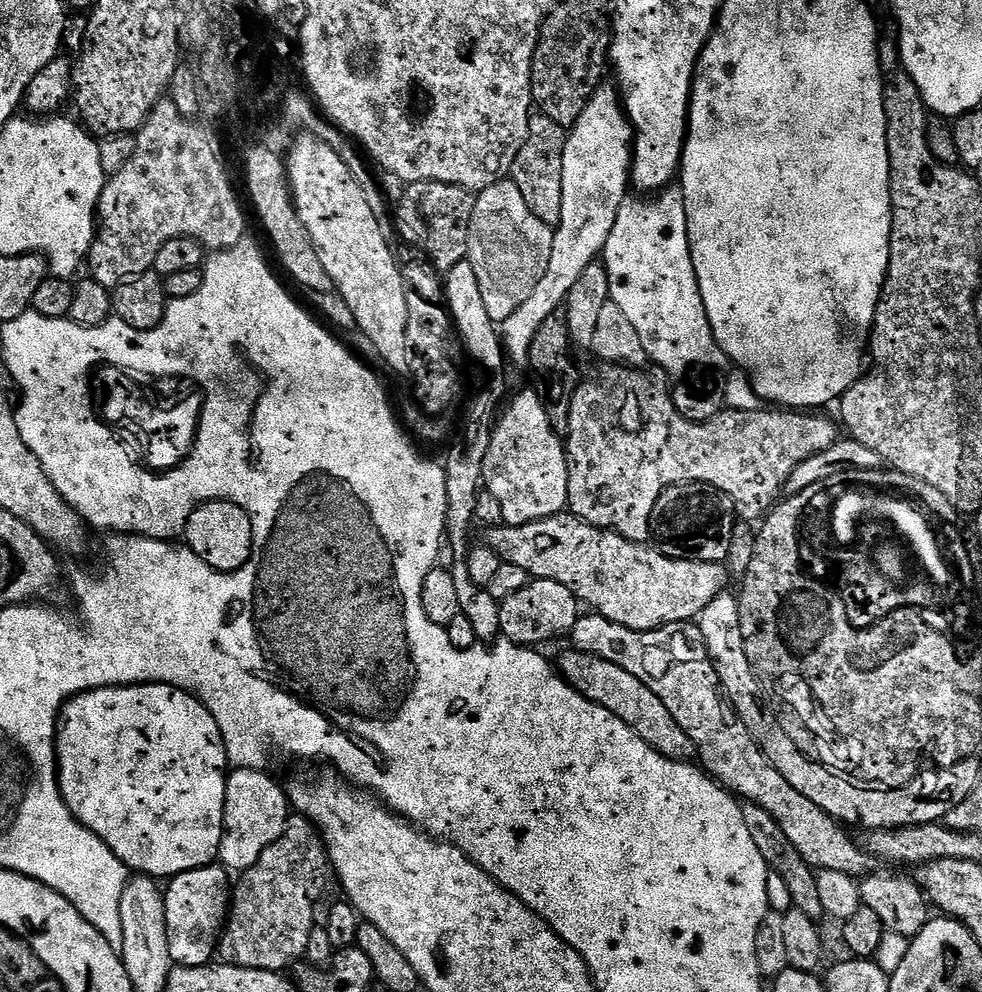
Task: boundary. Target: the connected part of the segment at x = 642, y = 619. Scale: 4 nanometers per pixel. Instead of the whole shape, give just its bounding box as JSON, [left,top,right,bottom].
[478,514,729,632]

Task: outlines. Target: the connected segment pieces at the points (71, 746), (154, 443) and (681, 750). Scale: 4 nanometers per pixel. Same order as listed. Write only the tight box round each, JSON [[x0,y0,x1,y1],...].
[[56,684,230,878],[128,368,206,479],[558,650,696,762]]

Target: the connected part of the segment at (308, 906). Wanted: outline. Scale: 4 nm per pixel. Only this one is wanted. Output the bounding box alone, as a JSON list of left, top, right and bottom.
[218,815,333,972]

